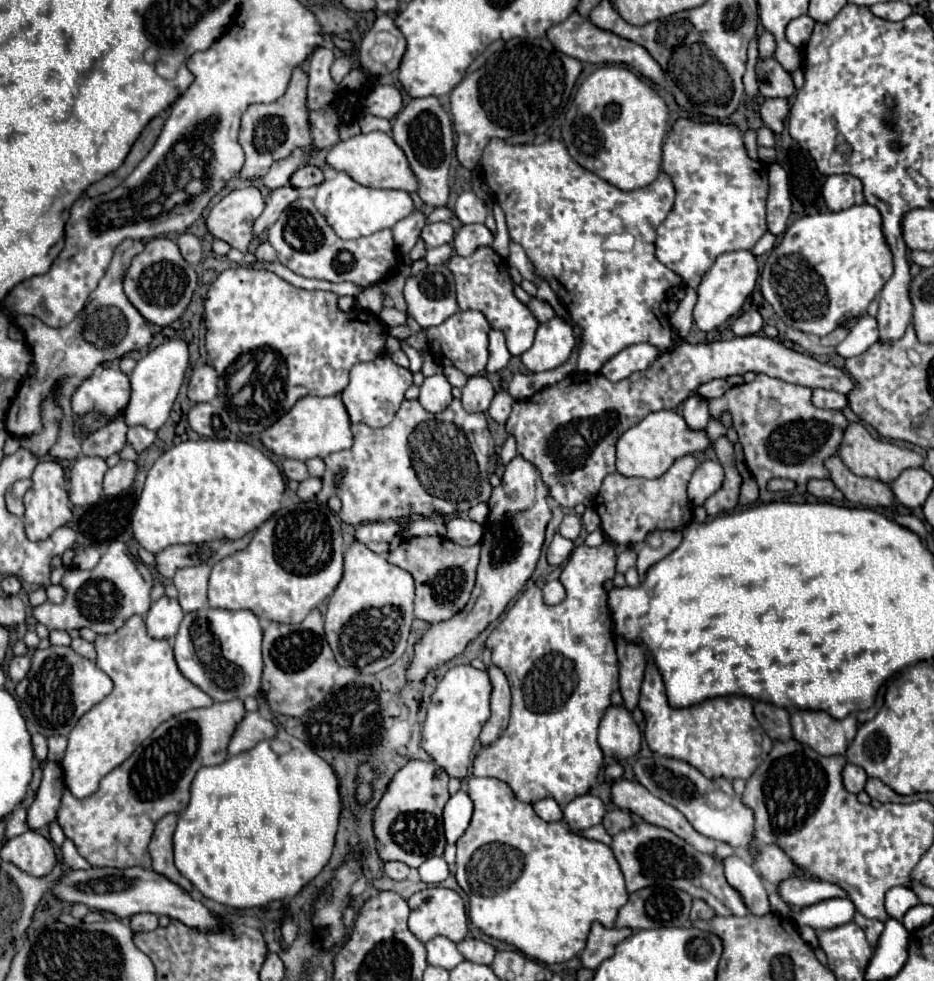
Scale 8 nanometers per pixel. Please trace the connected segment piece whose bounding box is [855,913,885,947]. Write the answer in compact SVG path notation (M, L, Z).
M855 913L855 923L865 931L869 945L871 945L871 947L875 947L875 945L877 945L877 941L879 941L879 935L883 933L883 927L885 927L885 925L883 925L881 921L867 919L867 917L863 917L861 913Z

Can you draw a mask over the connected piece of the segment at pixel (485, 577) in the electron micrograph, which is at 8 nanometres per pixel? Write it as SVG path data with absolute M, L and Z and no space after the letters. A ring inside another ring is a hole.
M517 455L505 467L505 475L489 499L489 517L481 541L481 561L477 567L477 583L471 599L465 609L459 611L453 619L433 623L415 645L415 657L407 669L407 677L411 681L423 681L427 671L437 669L455 655L463 653L465 645L473 641L481 631L485 631L485 627L505 611L509 601L519 595L535 571L549 519L551 509L547 505L547 487L543 485L541 475L533 463Z

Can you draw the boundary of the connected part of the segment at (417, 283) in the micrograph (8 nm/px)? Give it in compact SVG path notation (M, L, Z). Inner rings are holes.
M429 265L405 283L407 313L423 327L441 325L459 311L455 301L455 281L447 265Z

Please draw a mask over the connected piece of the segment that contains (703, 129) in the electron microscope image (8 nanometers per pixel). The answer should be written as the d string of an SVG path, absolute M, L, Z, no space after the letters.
M679 119L667 135L663 147L663 171L673 179L677 197L667 219L657 227L657 259L673 269L687 287L697 287L703 273L711 269L715 257L737 251L753 249L759 237L767 231L765 221L765 201L767 201L767 169L759 161L749 159L743 137L735 125L721 123L693 123L689 119Z

